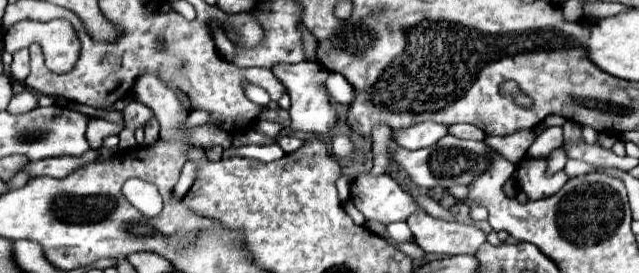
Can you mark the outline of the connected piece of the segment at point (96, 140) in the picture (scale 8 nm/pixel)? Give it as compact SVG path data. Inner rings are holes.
M92 118L88 124L88 132L86 132L86 140L90 144L90 148L102 148L104 138L112 136L112 134L120 134L124 126L116 124L116 122L108 122L108 120L100 120L100 118Z

